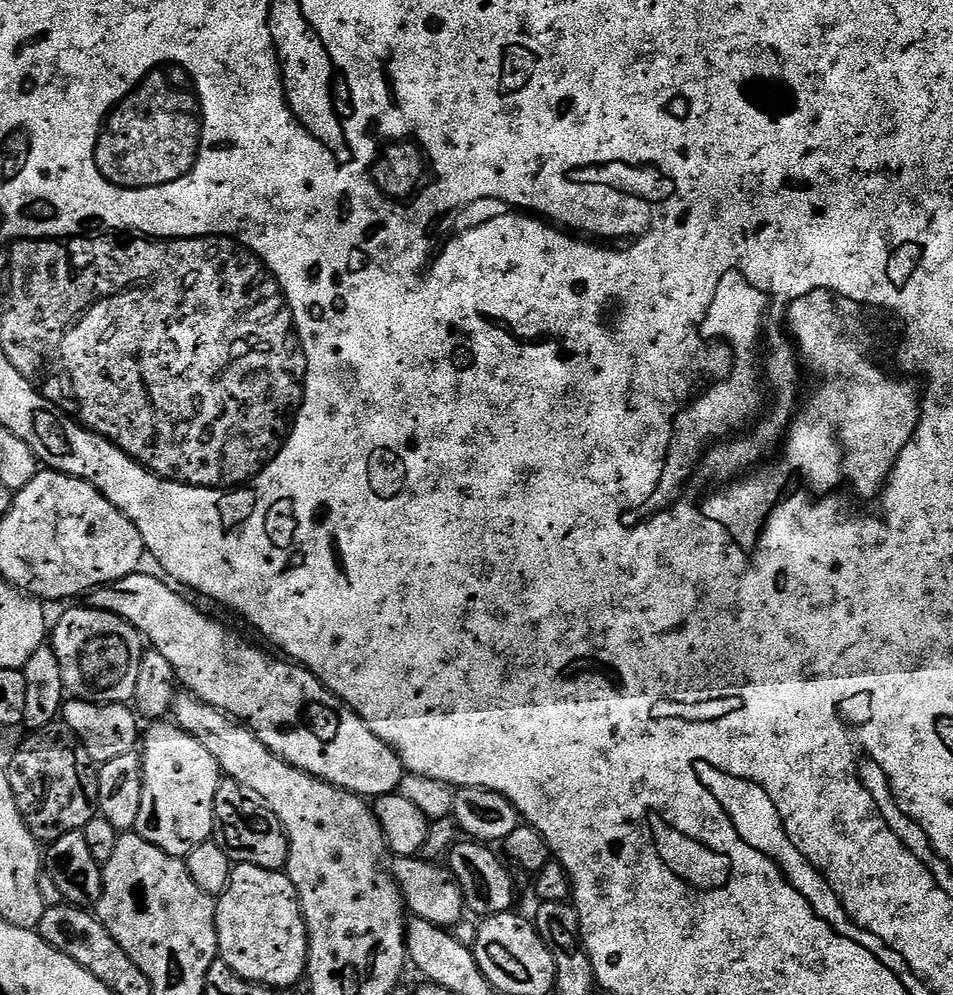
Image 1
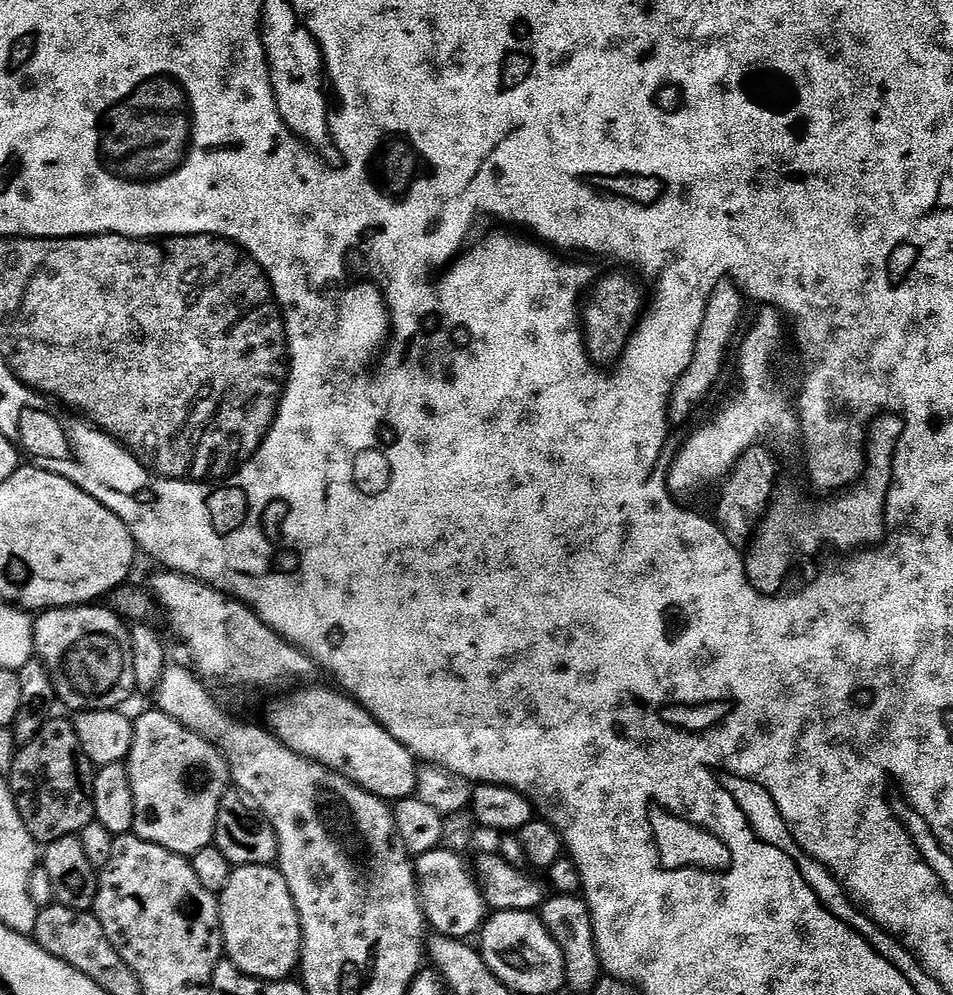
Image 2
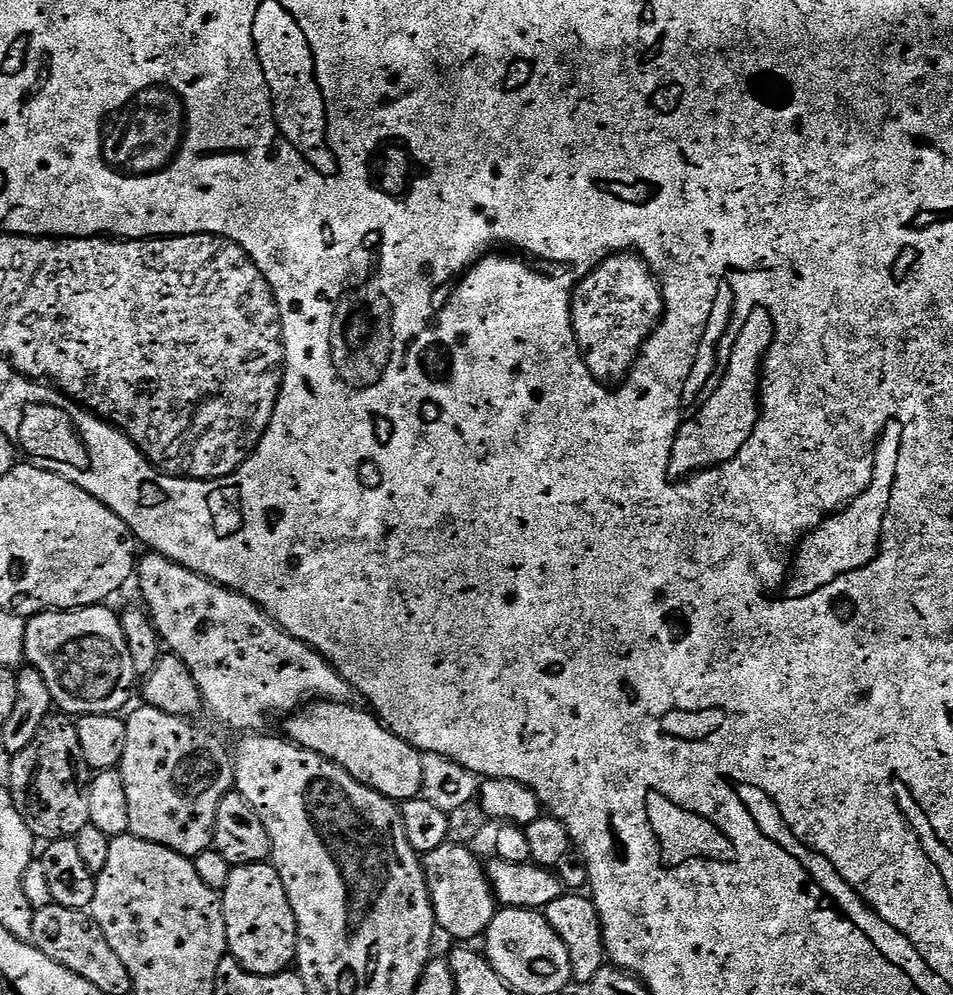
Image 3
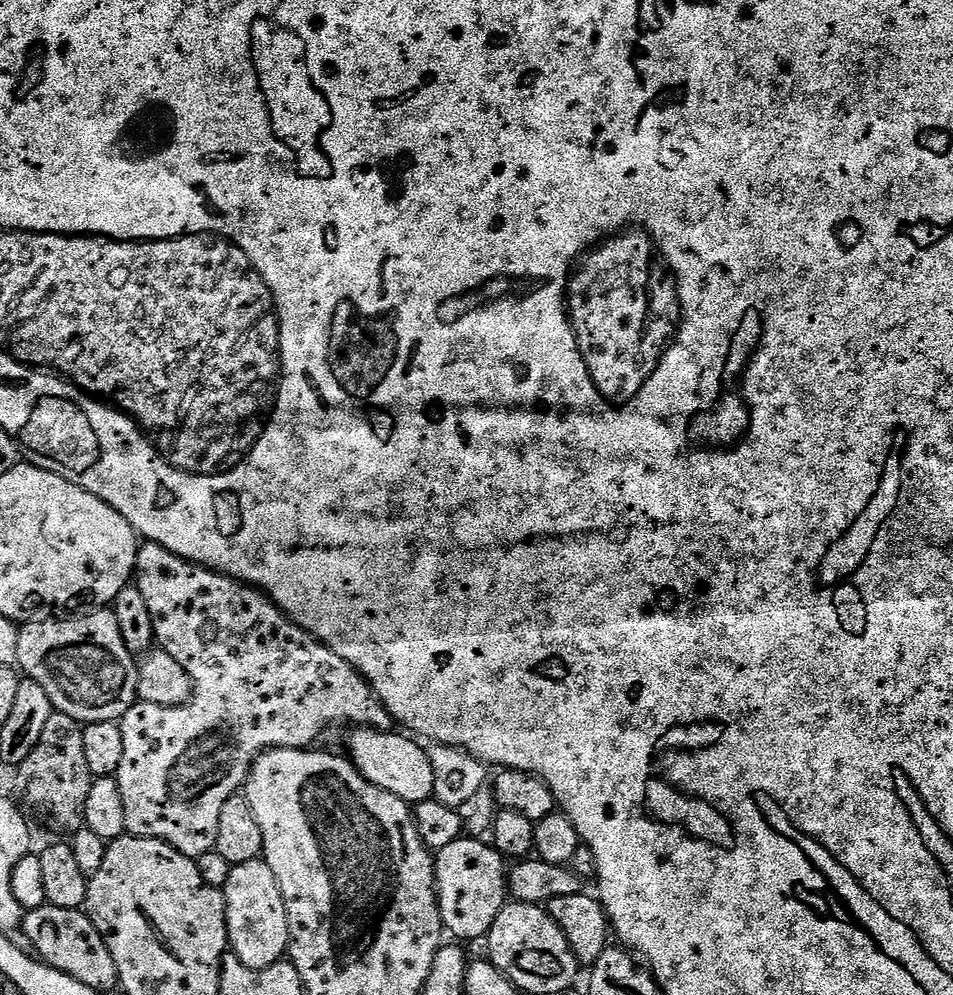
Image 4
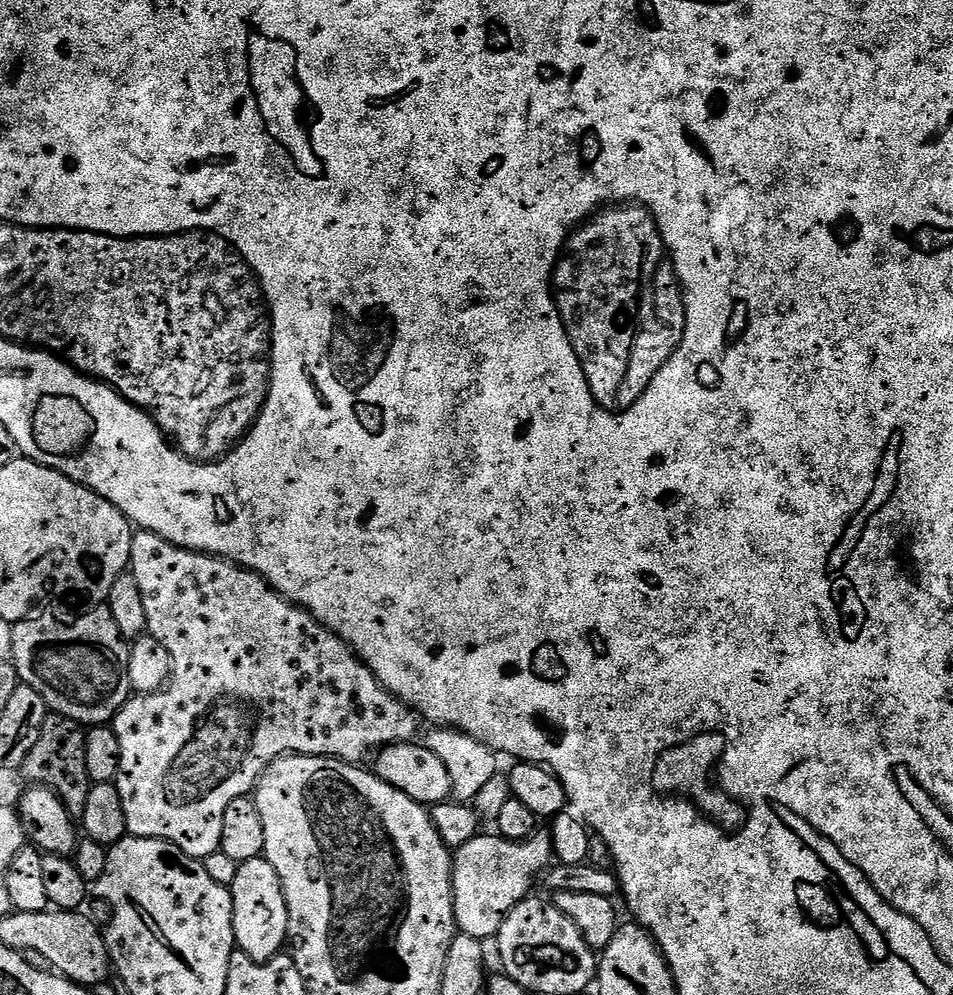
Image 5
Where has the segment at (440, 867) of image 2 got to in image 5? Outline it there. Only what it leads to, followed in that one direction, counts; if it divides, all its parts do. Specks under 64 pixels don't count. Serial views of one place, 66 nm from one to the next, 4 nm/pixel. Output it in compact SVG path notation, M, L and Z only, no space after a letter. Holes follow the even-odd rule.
M540 830L535 833L535 835L529 837L526 840L507 840L506 837L499 834L492 834L492 836L487 836L487 834L481 834L475 836L470 842L466 842L466 846L455 849L452 858L452 893L454 894L454 912L456 914L456 927L459 929L463 935L472 936L475 940L481 942L488 942L488 939L495 937L499 933L502 922L512 913L513 908L520 904L529 895L528 892L532 888L532 883L535 882L536 876L543 877L547 873L550 865L553 863L554 857L552 854L552 838L547 831Z

